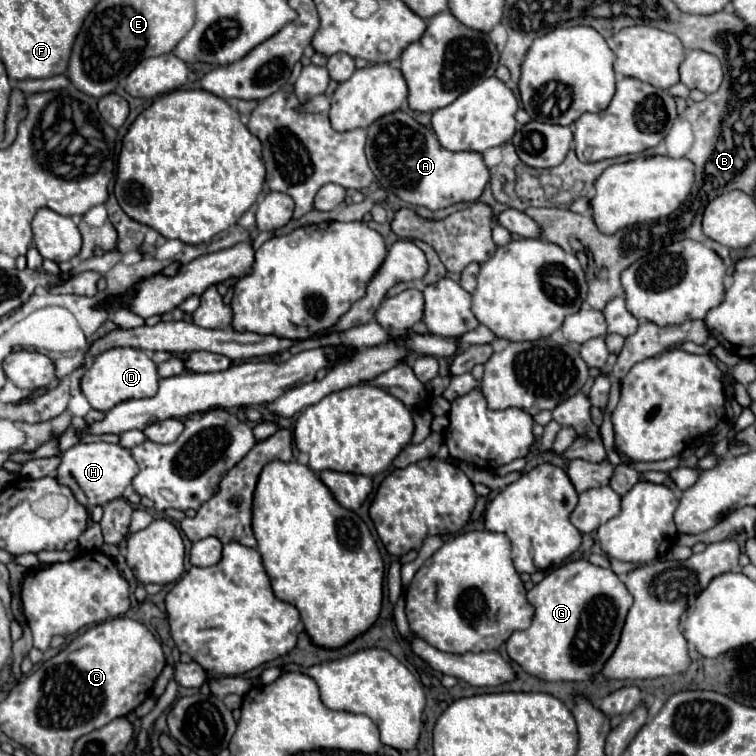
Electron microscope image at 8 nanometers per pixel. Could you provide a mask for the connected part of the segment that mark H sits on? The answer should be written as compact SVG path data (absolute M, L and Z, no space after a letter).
M78 442L68 452L64 452L62 462L58 466L56 480L72 490L76 500L92 508L96 504L106 504L118 496L124 494L124 490L130 486L132 478L138 474L138 466L134 458L130 456L130 450L122 448L120 444L106 444L106 442Z

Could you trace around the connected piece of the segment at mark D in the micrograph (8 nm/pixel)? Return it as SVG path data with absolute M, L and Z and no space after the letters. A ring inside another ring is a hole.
M110 348L102 352L82 376L82 394L88 398L90 406L100 412L108 412L114 404L130 398L150 398L158 392L158 372L156 364L140 348Z

